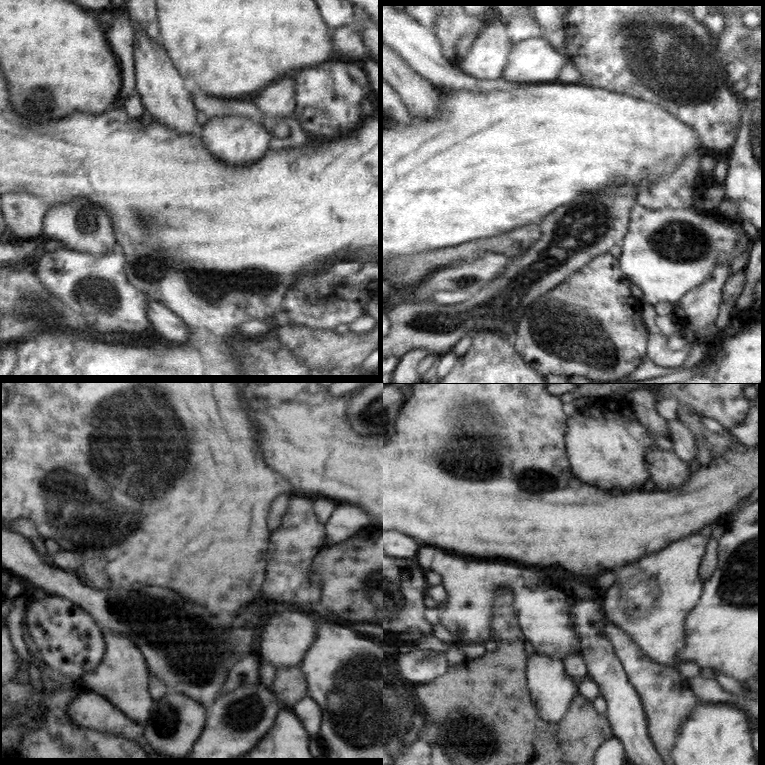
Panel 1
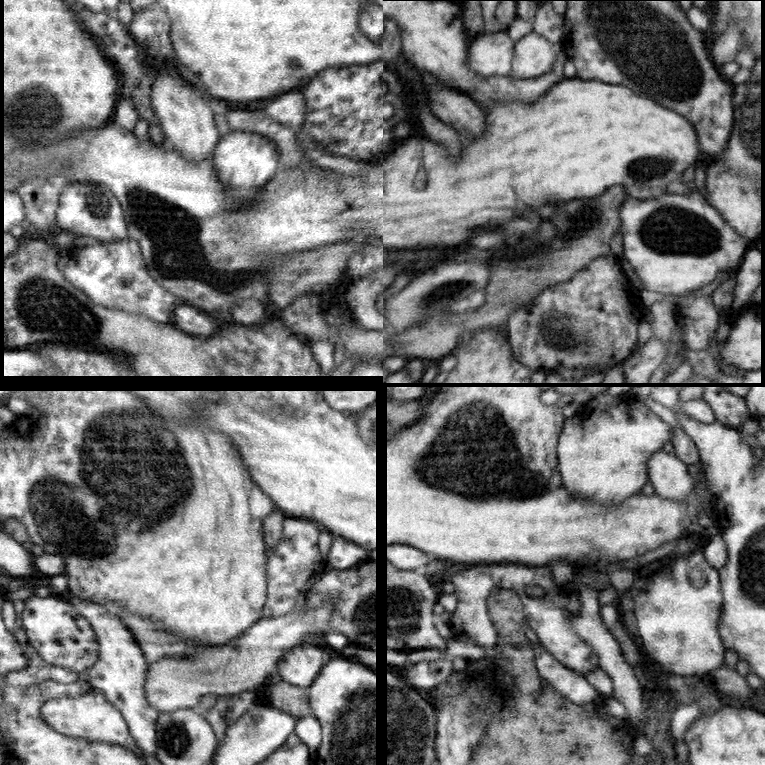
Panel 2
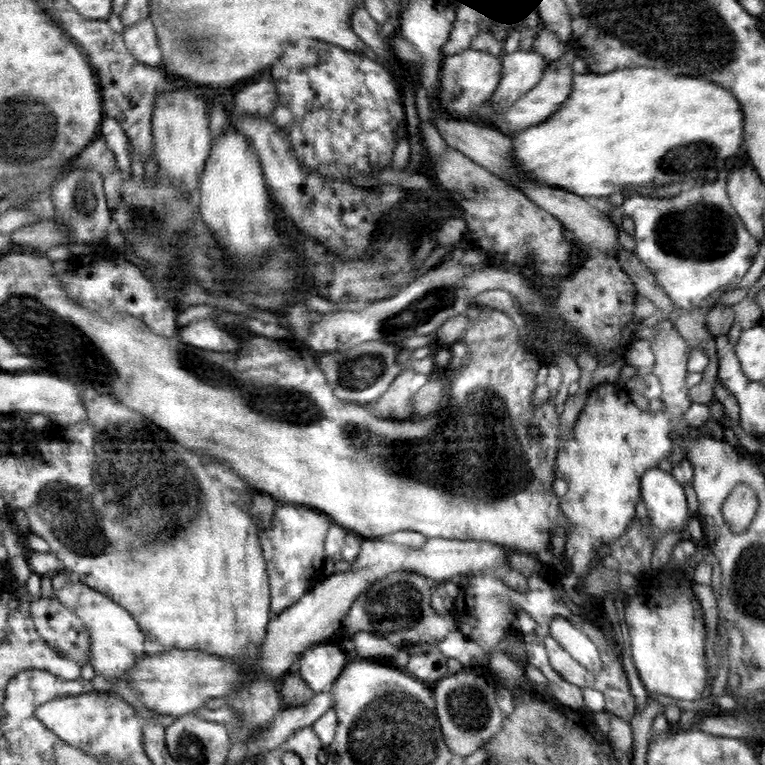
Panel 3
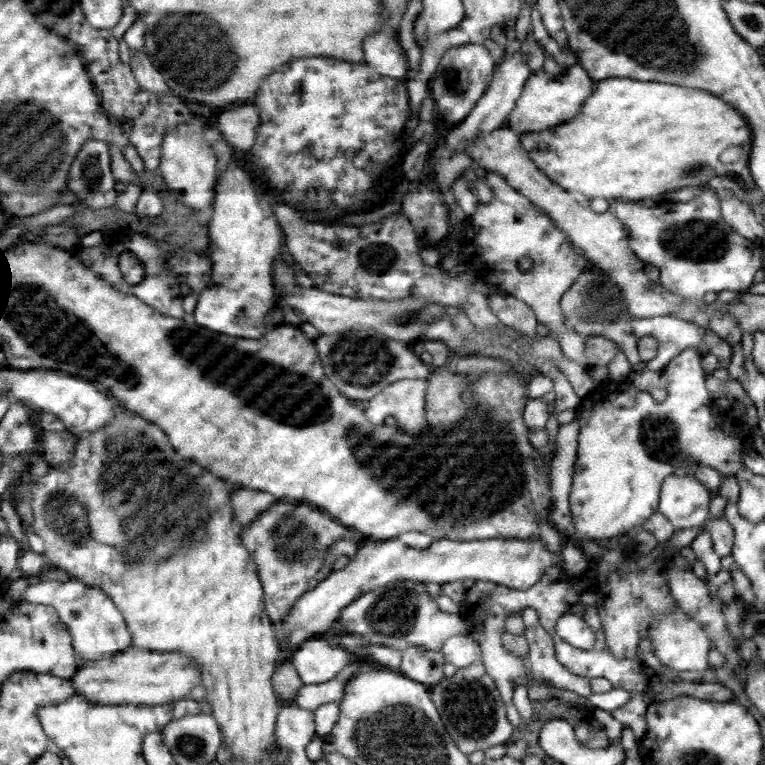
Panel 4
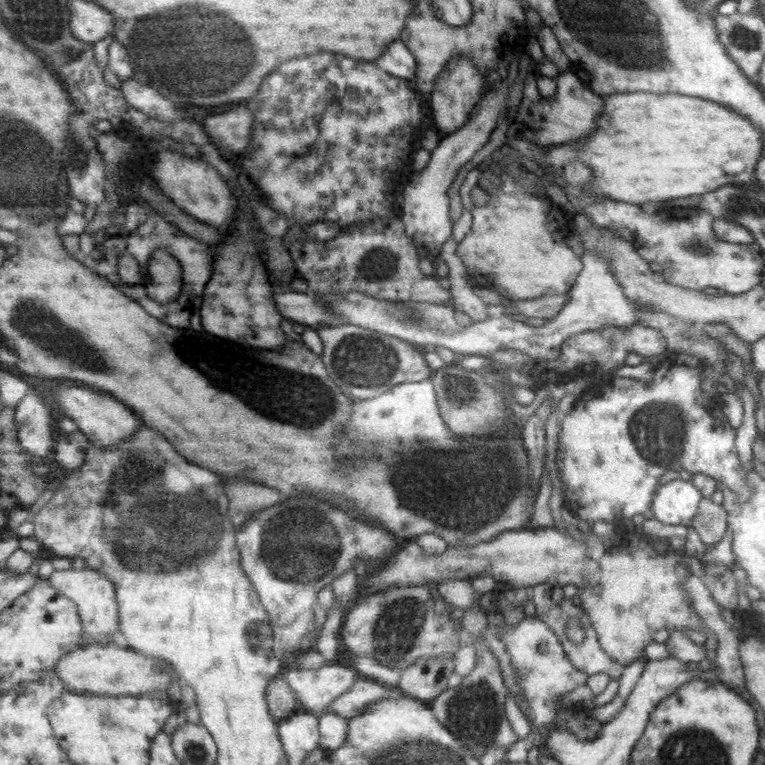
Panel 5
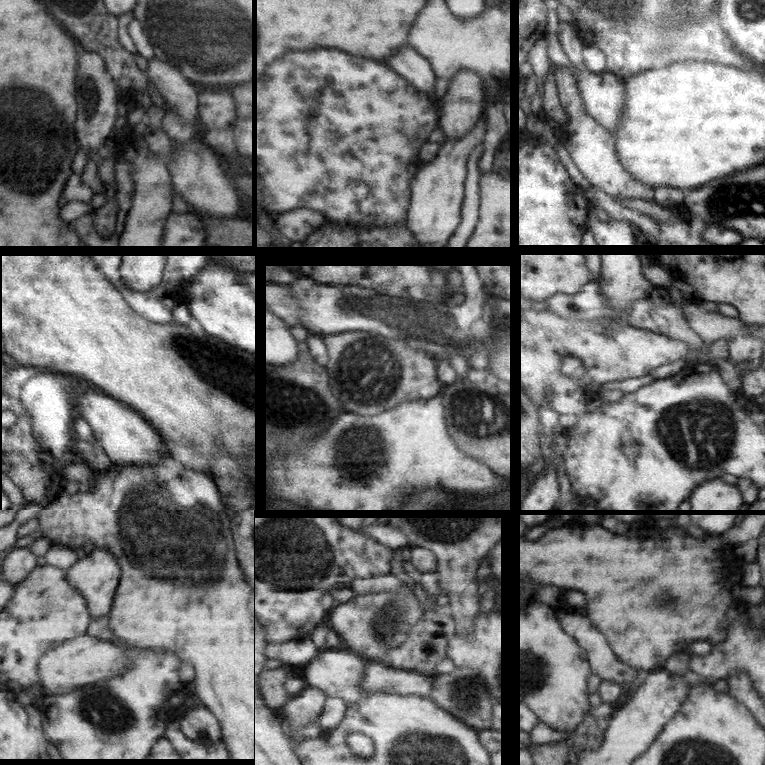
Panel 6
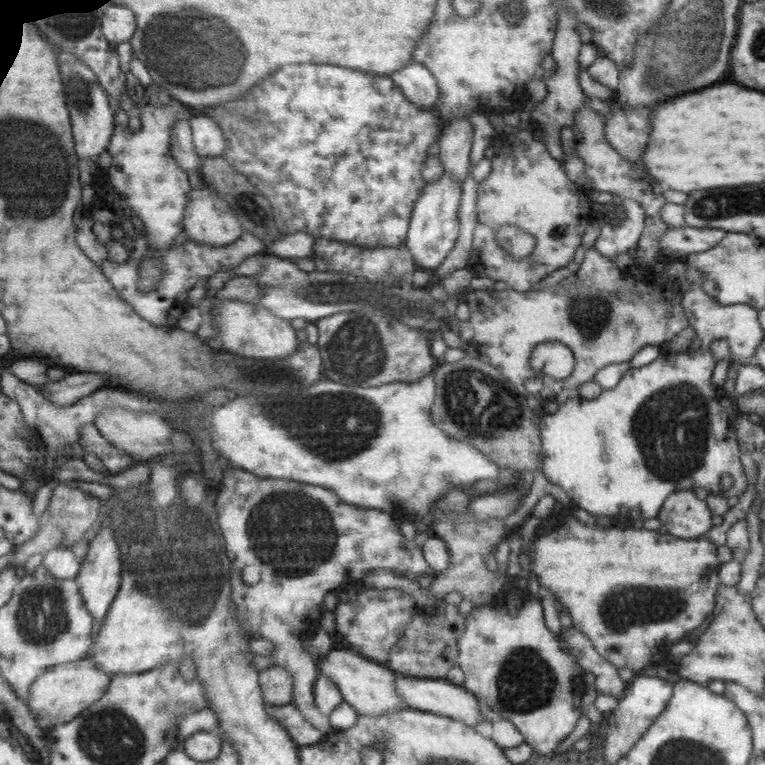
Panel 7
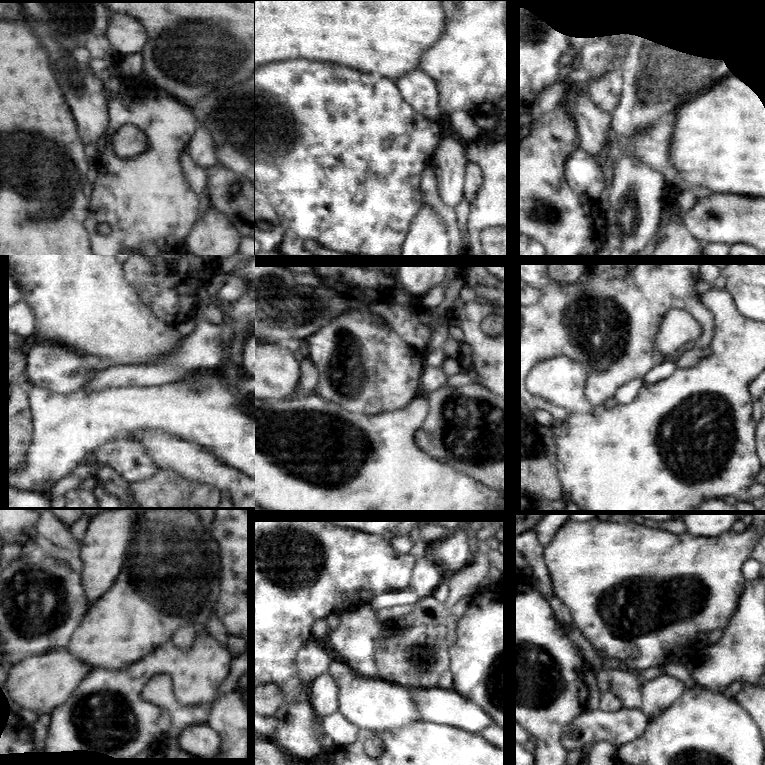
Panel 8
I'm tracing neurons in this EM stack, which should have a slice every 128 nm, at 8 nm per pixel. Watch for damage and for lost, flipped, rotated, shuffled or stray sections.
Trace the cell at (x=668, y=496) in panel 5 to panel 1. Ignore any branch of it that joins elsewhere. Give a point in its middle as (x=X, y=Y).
(x=670, y=471)

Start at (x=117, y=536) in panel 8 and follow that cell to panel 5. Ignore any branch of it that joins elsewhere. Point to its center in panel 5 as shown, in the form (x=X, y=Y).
(x=94, y=592)

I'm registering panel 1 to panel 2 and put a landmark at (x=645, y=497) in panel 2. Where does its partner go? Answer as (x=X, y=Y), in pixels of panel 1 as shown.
(x=648, y=499)

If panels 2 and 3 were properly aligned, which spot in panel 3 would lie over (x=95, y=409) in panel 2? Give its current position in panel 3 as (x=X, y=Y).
(x=99, y=413)

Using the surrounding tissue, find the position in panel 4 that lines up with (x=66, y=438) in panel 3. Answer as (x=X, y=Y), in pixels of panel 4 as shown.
(x=69, y=437)

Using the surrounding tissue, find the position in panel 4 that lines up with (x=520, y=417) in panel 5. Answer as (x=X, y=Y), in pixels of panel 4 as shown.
(x=517, y=423)

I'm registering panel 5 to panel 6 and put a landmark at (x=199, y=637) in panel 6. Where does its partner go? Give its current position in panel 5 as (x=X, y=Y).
(x=197, y=652)

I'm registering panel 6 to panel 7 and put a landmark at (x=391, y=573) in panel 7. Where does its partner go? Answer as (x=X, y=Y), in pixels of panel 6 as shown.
(x=383, y=584)

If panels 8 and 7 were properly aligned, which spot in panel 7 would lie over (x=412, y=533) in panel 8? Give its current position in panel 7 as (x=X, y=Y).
(x=427, y=513)

